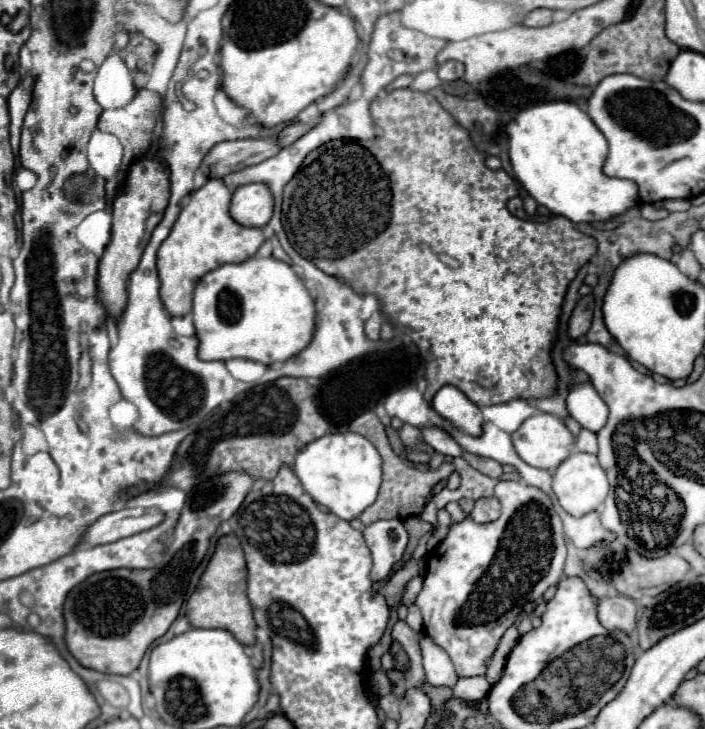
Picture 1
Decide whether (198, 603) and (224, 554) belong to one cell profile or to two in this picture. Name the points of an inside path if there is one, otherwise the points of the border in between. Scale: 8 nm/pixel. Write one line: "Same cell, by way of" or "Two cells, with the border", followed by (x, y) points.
Same cell, by way of (208, 579)

